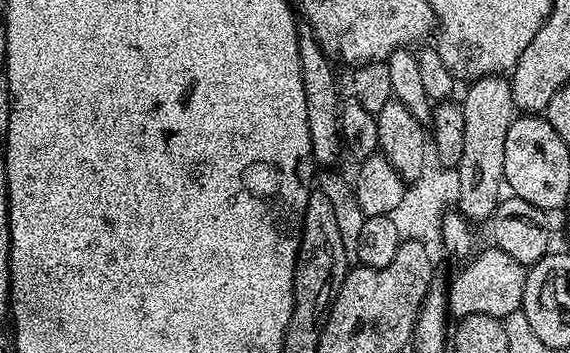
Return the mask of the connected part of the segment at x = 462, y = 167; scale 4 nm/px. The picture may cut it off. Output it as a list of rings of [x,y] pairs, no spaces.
[[[504,76],[481,77],[466,89],[469,90],[465,98],[459,101],[463,111],[463,156],[455,170],[455,183],[459,187],[455,205],[468,222],[488,222],[503,200],[503,147],[507,147],[507,131],[515,116],[515,106],[509,81]]]

